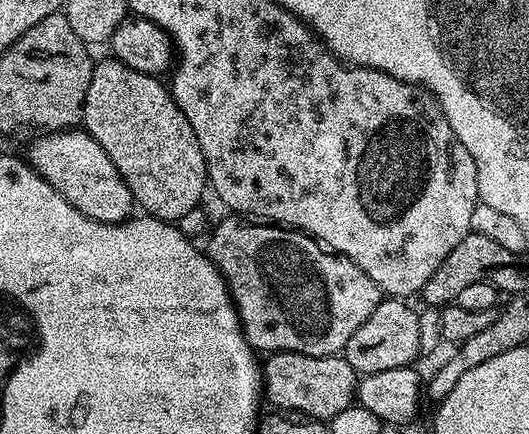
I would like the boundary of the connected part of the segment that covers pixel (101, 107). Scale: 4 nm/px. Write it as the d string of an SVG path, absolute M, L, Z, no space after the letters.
M105 57L105 62L97 61L92 67L90 88L84 101L83 129L106 148L106 156L114 160L114 168L126 180L135 205L140 206L145 215L161 218L163 222L179 223L186 212L197 209L201 205L200 197L209 185L206 160L202 156L202 148L198 144L198 136L194 136L194 128L190 128L190 120L182 116L182 108L172 98L172 91L167 85L160 83L155 74L143 74L126 64L117 62L115 58Z

